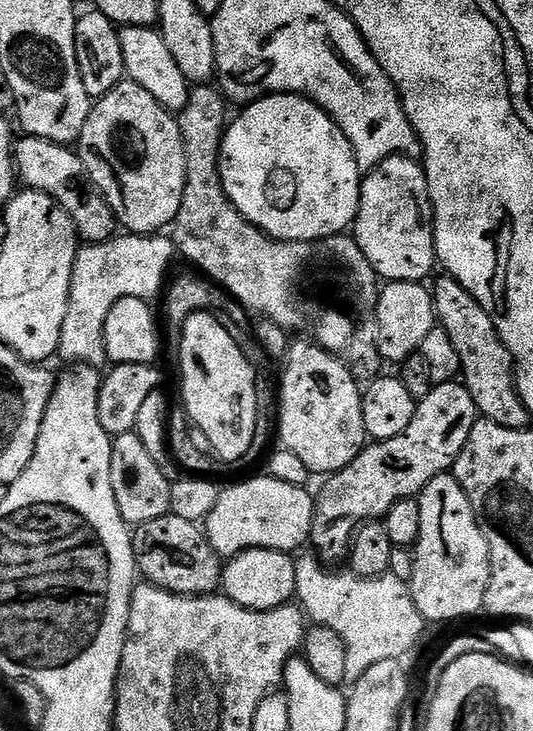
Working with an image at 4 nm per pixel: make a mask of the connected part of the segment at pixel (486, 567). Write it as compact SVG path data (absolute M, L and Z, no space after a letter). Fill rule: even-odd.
M445 474L434 478L425 486L418 497L422 510L422 530L414 545L412 558L412 578L410 587L414 606L424 615L425 621L440 624L443 620L460 620L463 616L472 616L483 609L486 590L492 573L490 546L486 534L482 534L474 506L462 490L455 475Z

